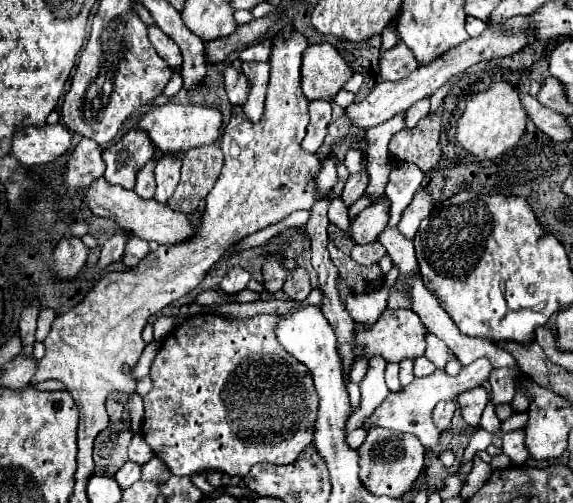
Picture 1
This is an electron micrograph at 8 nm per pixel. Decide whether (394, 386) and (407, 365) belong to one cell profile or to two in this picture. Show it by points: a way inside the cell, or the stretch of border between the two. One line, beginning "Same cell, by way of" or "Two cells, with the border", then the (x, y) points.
Two cells, with the border (399, 363), (400, 372), (398, 377), (400, 383), (402, 384), (402, 387)

